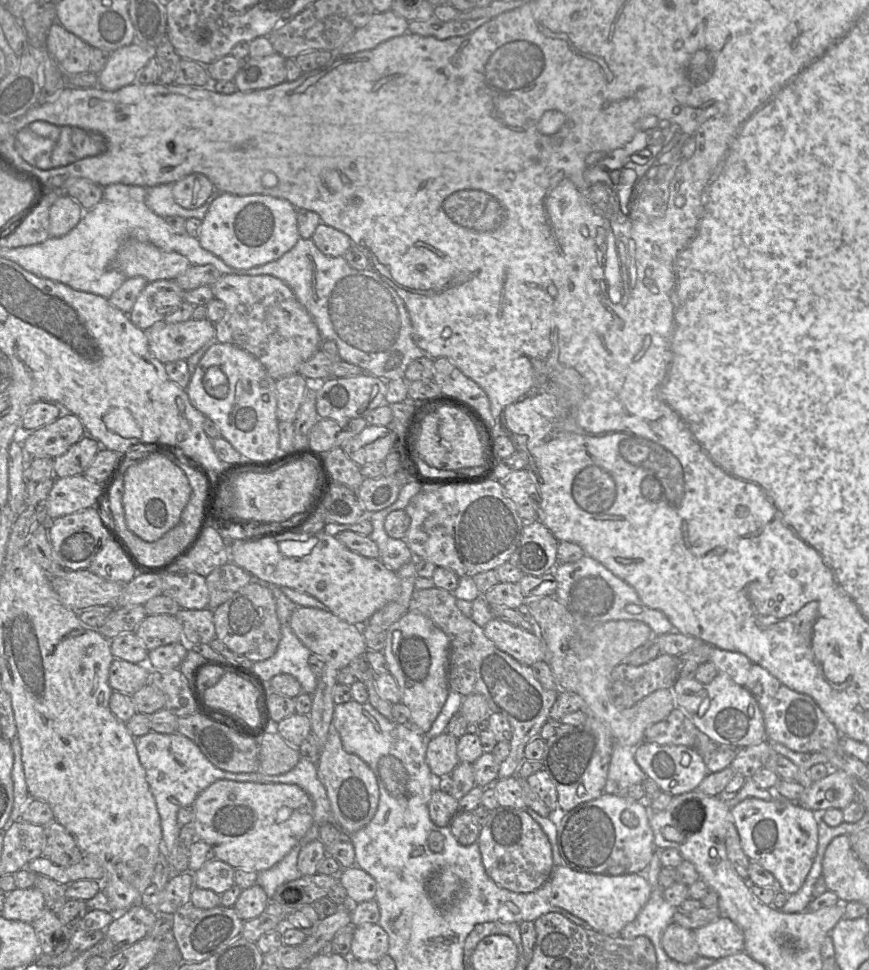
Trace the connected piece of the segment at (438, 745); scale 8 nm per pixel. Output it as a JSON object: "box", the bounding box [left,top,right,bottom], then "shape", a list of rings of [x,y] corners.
{"box":[426,732,460,777],"shape":[[[447,732],[428,740],[426,761],[434,775],[441,777],[454,771],[460,763],[457,746],[458,739]]]}

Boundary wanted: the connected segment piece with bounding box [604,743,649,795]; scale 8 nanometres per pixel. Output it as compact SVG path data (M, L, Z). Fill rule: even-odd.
M614 745L604 793L622 795L625 790L649 778L637 764L634 748Z

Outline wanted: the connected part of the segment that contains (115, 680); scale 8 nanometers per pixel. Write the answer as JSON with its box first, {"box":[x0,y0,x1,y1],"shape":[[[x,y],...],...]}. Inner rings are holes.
{"box":[108,659,151,695],"shape":[[[121,659],[112,661],[108,682],[113,691],[133,695],[150,681],[151,670],[146,664],[135,664]]]}

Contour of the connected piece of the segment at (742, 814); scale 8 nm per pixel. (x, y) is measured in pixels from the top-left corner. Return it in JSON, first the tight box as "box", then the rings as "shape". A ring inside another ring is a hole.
{"box":[731,798,818,894],"shape":[[[748,798],[737,804],[731,811],[744,853],[750,861],[755,861],[771,872],[784,893],[795,894],[804,884],[817,855],[818,823],[813,811],[799,806],[786,798],[765,801]]]}

